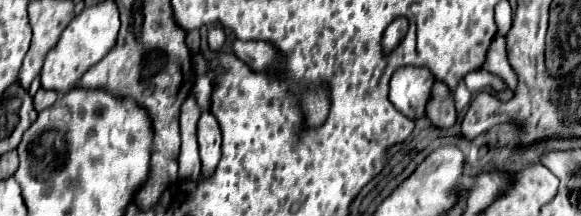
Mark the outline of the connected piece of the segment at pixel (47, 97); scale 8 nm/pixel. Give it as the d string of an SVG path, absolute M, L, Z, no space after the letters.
M39 88L39 90L37 90L37 94L33 96L37 112L41 112L41 110L45 110L45 108L53 106L53 104L55 104L55 100L57 100L57 96L59 96L59 94L57 94L55 90L45 90L45 88Z

